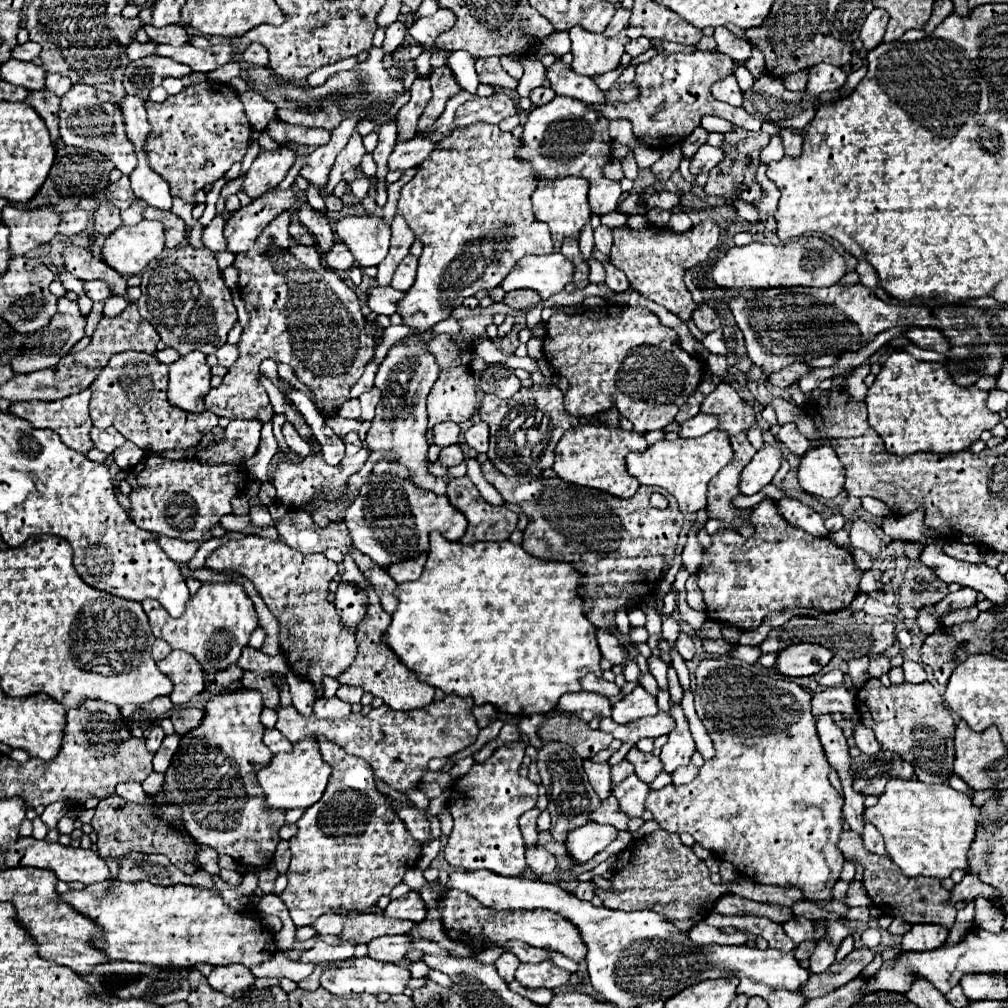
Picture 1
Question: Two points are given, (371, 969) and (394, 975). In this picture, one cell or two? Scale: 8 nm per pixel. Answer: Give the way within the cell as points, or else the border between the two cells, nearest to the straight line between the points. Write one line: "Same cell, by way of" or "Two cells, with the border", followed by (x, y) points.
Same cell, by way of (383, 974)

